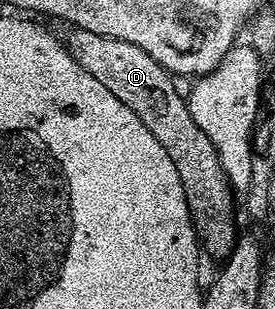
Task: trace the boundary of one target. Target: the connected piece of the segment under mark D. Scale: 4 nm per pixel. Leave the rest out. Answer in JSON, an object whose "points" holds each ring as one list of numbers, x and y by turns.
{"points":[[78,27,66,31,62,41,78,65,131,109,174,162,203,250,207,254,209,251,217,261,227,259,235,250,238,238,236,207,232,204,234,190,221,167,215,145,192,119,187,100,175,92,172,75,138,45]]}

